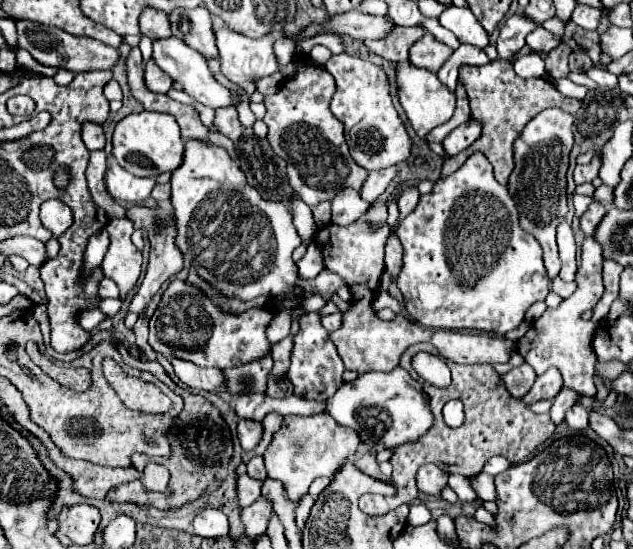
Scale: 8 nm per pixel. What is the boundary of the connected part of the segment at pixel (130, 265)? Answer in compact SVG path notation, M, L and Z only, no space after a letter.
M109 219L105 225L109 231L111 245L105 253L101 269L107 277L111 277L121 289L121 299L135 287L141 273L141 251L131 243L133 223L123 219Z

